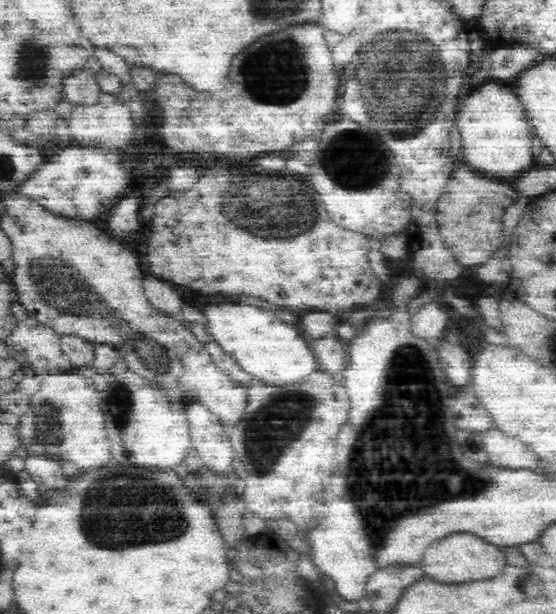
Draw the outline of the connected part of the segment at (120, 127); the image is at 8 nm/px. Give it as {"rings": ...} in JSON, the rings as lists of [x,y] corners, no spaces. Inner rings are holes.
{"rings":[[[101,92],[93,104],[73,104],[68,118],[73,141],[80,145],[104,146],[104,149],[125,151],[126,142],[133,139],[134,114],[116,93]]]}

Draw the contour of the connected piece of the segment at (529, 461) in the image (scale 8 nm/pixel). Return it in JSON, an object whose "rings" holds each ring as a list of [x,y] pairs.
{"rings":[[[498,430],[484,432],[484,448],[487,454],[486,462],[492,466],[512,468],[512,470],[536,470],[536,454],[526,448],[520,440],[508,438]]]}

